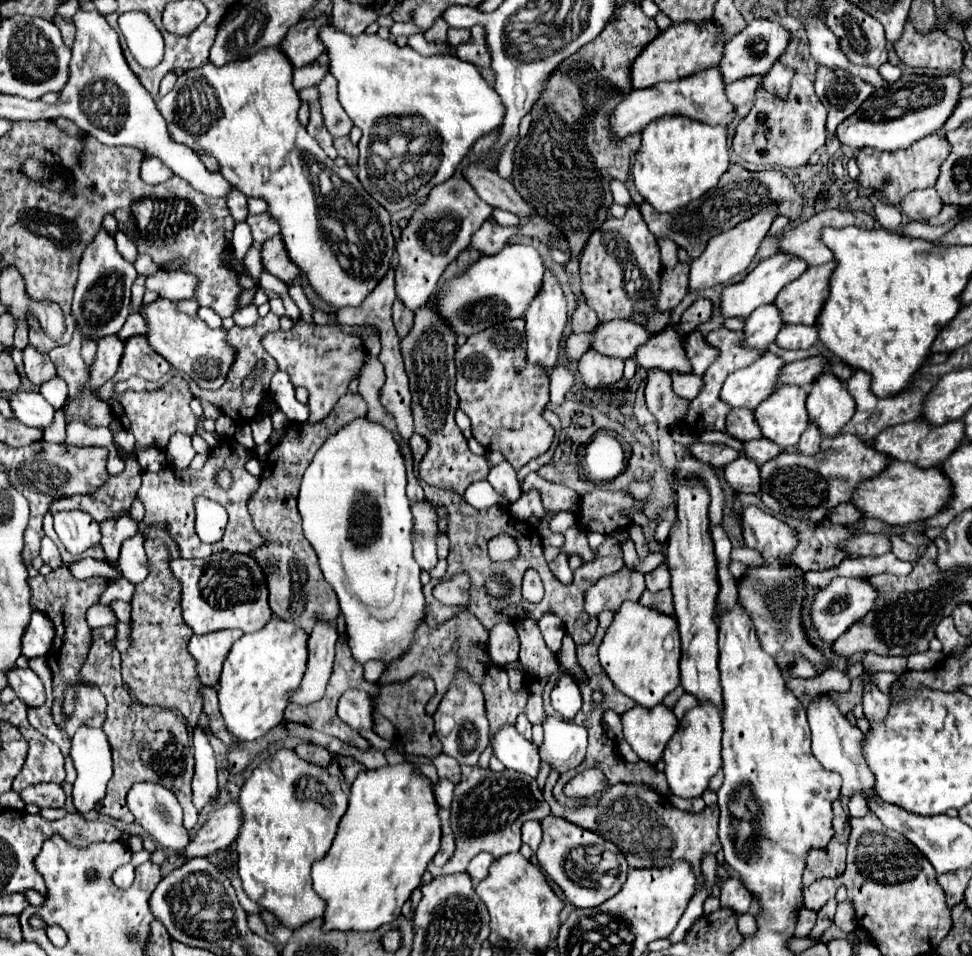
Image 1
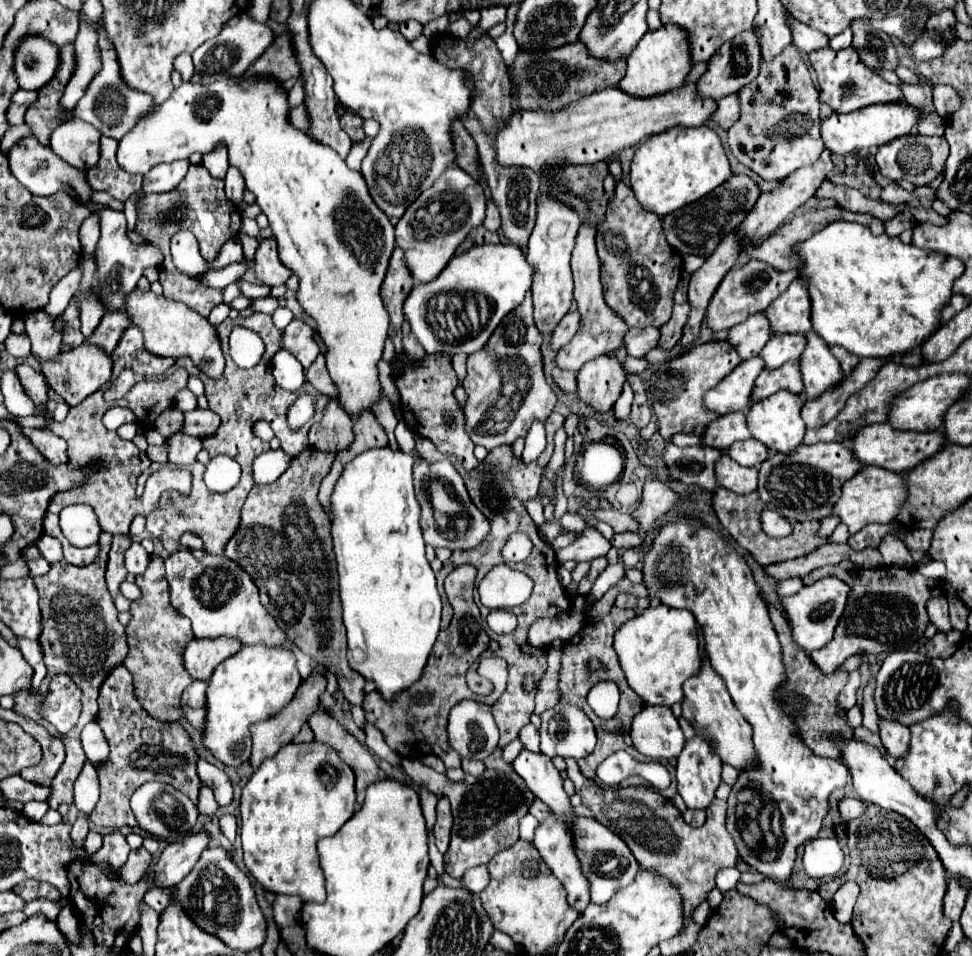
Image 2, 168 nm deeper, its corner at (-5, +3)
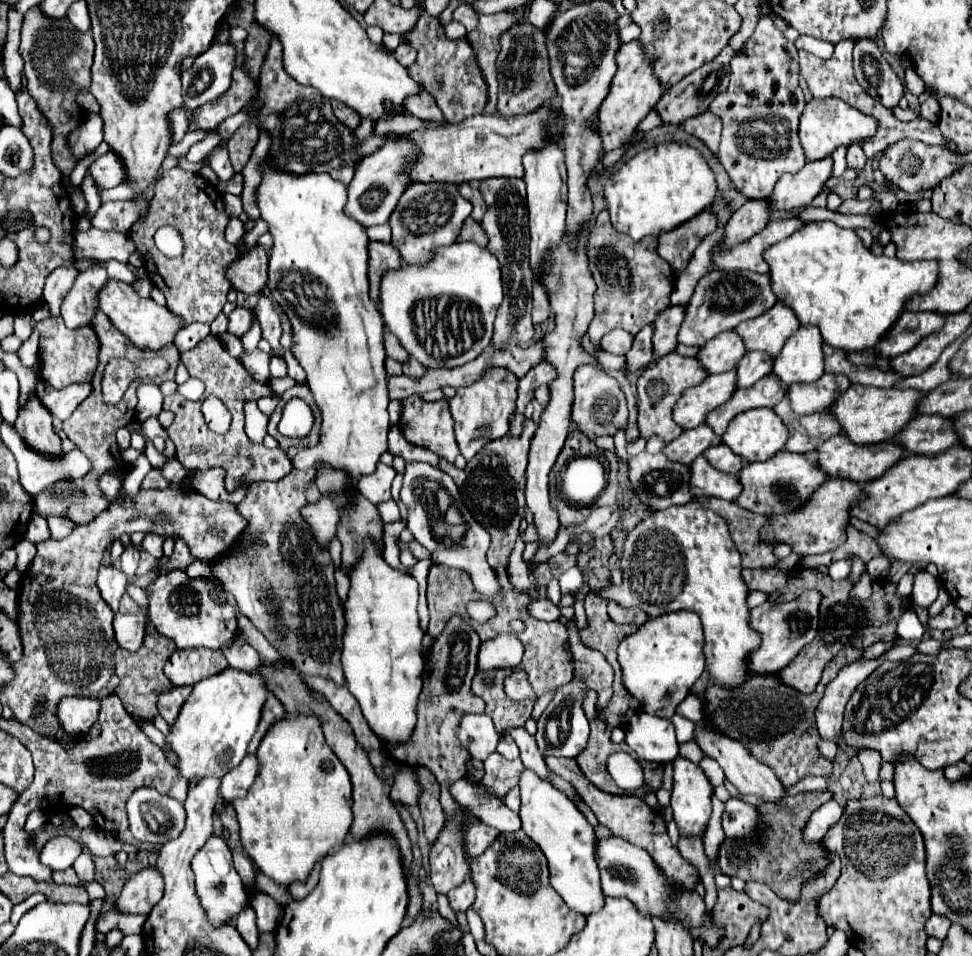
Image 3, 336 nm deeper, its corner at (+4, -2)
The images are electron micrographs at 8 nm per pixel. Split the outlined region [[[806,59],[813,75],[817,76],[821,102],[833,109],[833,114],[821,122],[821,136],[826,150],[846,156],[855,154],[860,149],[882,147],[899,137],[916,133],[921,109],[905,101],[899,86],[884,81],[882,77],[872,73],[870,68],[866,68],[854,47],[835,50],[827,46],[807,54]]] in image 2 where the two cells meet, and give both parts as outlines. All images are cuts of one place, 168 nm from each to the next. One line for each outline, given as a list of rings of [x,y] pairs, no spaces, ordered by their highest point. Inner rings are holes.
[[[827,46],[807,54],[806,59],[813,75],[817,76],[821,102],[829,105],[835,114],[842,115],[877,103],[905,101],[901,88],[866,68],[852,46],[841,50]]]
[[[891,101],[862,107],[856,111],[842,115],[833,112],[821,122],[821,136],[826,150],[832,154],[851,155],[860,149],[882,147],[899,137],[916,133],[921,117],[921,109],[906,101]]]

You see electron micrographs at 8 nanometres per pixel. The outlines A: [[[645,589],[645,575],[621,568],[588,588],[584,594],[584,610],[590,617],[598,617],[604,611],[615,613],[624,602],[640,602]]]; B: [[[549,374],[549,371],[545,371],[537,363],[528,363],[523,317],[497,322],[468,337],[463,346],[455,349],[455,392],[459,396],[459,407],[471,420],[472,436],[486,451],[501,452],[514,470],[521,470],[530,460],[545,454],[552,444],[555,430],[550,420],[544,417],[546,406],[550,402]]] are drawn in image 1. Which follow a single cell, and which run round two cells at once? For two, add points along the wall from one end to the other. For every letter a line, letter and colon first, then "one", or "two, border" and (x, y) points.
A: one
B: one

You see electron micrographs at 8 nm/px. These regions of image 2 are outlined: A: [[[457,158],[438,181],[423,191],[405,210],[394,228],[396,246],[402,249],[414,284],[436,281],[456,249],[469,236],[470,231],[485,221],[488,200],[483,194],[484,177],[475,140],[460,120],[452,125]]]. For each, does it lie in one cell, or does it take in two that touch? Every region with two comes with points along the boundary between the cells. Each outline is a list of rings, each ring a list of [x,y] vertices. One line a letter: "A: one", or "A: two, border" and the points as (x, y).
A: two, border (454, 164), (468, 173), (482, 183)

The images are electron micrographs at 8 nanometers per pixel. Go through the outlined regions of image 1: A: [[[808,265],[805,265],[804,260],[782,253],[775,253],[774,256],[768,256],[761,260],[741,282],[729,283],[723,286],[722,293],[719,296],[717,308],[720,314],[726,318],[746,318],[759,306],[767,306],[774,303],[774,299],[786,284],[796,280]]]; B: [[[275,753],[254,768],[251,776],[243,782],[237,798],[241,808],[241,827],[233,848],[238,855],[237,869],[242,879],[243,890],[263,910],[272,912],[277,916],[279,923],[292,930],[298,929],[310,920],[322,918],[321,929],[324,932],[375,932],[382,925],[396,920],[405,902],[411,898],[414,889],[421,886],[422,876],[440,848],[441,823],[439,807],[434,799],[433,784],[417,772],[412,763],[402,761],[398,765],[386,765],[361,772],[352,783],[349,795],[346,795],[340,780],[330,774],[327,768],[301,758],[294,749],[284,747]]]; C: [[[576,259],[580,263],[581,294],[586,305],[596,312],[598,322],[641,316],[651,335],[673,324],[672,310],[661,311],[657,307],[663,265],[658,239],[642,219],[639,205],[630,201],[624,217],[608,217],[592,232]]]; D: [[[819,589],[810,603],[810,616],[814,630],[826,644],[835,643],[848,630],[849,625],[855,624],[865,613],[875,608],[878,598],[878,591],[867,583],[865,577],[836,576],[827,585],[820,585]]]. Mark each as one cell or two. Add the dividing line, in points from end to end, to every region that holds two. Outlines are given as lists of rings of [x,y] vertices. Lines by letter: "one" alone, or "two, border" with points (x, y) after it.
A: one
B: two, border (349, 795), (329, 848), (310, 867), (312, 887), (325, 903), (322, 917)
C: one
D: one

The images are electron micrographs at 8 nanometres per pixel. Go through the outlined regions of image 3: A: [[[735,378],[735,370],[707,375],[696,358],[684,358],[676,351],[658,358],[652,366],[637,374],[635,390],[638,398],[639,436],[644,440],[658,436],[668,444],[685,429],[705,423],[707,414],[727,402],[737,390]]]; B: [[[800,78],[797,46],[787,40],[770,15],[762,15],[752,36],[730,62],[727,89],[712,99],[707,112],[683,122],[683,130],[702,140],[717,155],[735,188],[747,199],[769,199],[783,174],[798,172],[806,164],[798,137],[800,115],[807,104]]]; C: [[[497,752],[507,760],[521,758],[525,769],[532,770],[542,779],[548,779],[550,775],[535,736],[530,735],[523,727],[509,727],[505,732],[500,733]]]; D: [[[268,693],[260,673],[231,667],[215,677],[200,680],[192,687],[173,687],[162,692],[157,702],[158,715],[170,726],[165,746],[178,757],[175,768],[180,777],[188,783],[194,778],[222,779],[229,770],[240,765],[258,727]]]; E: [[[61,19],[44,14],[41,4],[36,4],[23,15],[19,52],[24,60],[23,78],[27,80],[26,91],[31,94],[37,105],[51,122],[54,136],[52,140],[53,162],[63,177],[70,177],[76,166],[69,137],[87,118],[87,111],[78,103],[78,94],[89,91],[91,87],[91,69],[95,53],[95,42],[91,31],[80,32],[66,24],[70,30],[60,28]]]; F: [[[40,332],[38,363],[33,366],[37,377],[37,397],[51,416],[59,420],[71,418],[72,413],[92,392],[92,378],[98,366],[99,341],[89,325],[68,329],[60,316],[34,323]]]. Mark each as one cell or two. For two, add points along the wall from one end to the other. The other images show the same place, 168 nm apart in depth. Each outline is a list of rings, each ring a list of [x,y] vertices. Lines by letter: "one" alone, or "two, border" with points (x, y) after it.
A: two, border (707, 375), (697, 384), (686, 388), (671, 406), (671, 418), (678, 425), (685, 428)
B: two, border (708, 112), (713, 113), (722, 124), (717, 154)
C: two, border (506, 731), (518, 746), (519, 757)
D: two, border (192, 687), (180, 707), (171, 726)
E: one
F: two, border (38, 362), (39, 376), (53, 387), (61, 388), (77, 382), (90, 383)

